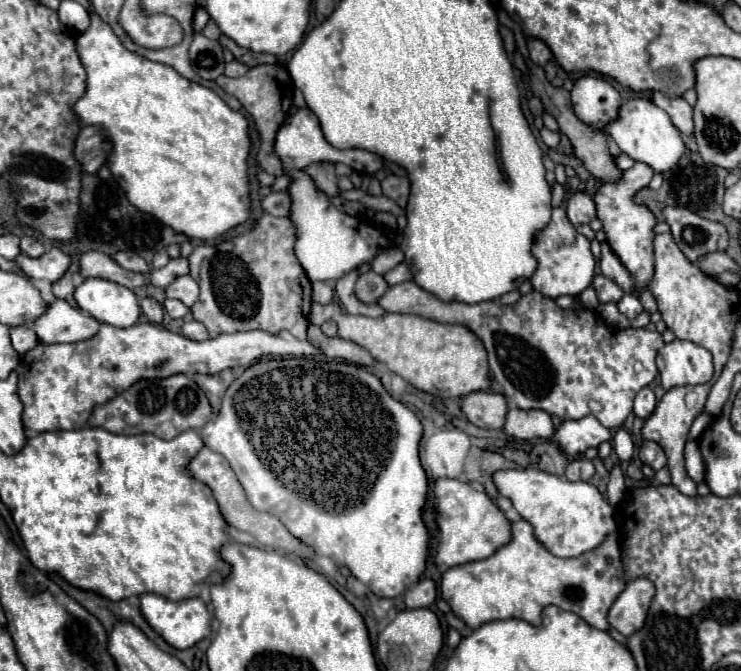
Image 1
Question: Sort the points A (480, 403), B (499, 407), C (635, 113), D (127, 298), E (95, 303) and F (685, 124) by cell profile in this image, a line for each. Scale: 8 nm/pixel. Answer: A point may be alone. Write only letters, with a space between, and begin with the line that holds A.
A B
C
D E
F

